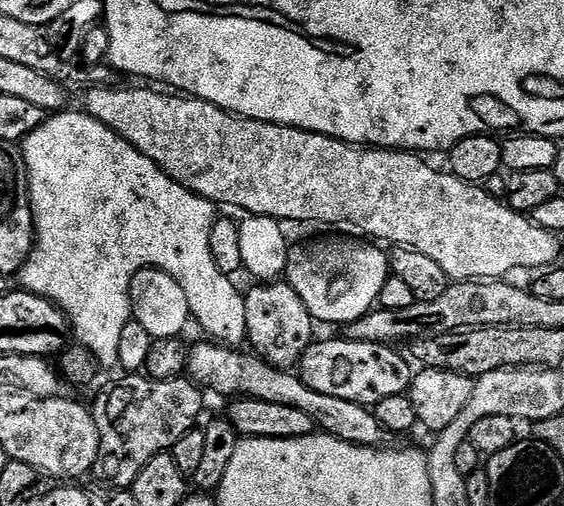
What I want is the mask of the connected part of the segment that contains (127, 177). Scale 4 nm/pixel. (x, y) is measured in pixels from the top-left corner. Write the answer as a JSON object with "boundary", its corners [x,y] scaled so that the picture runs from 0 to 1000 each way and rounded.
{"boundary":[[[99,221],[90,229],[80,231],[78,243],[53,261],[39,283],[39,302],[46,340],[50,342],[50,385],[57,405],[57,441],[64,453],[64,476],[57,480],[57,498],[46,522],[32,536],[34,563],[53,581],[64,581],[71,589],[87,589],[96,603],[108,613],[121,638],[128,644],[128,656],[133,674],[140,682],[151,684],[156,694],[170,706],[172,717],[179,725],[204,725],[211,711],[209,680],[215,676],[215,658],[220,644],[234,632],[232,601],[232,549],[255,528],[270,528],[280,534],[291,534],[309,553],[319,557],[323,571],[330,577],[330,593],[335,595],[335,617],[344,625],[344,636],[349,636],[363,652],[371,670],[385,678],[424,686],[434,674],[440,650],[436,648],[436,601],[433,599],[433,581],[417,565],[413,551],[397,542],[379,522],[379,506],[372,506],[372,451],[381,443],[387,429],[387,409],[383,401],[351,387],[344,377],[330,374],[323,364],[316,364],[273,316],[252,308],[238,285],[230,285],[225,273],[209,269],[188,245],[167,237],[152,221],[142,225],[121,225],[122,221]]]}

